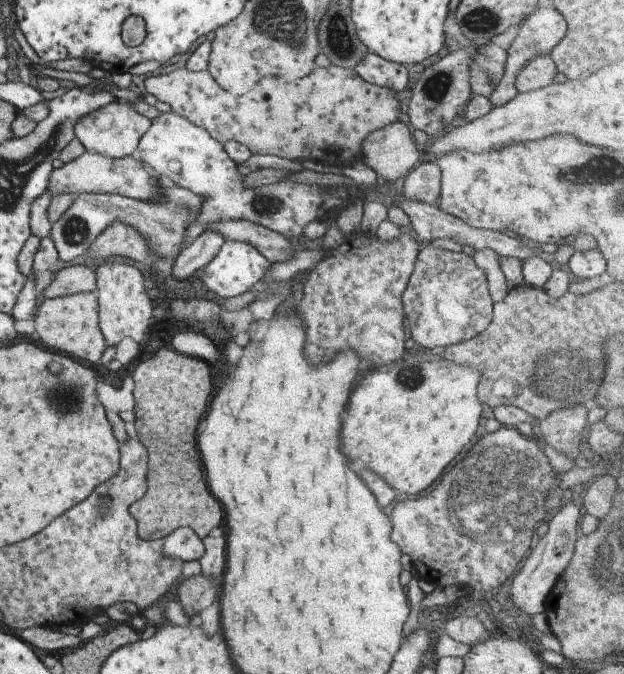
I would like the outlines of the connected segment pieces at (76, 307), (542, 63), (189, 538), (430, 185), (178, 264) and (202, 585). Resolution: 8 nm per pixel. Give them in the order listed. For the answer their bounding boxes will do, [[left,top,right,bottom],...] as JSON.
[[34,292,108,364],[514,55,558,93],[163,528,205,562],[399,162,440,206],[172,230,226,280],[178,574,218,617]]

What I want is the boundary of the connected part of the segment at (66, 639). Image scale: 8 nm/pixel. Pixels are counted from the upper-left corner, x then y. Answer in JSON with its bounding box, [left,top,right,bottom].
[20,626,82,654]

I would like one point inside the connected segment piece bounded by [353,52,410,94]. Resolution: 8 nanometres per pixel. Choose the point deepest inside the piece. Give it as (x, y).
(374, 69)

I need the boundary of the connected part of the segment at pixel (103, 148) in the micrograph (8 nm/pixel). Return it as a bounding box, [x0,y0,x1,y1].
[74,97,152,158]

